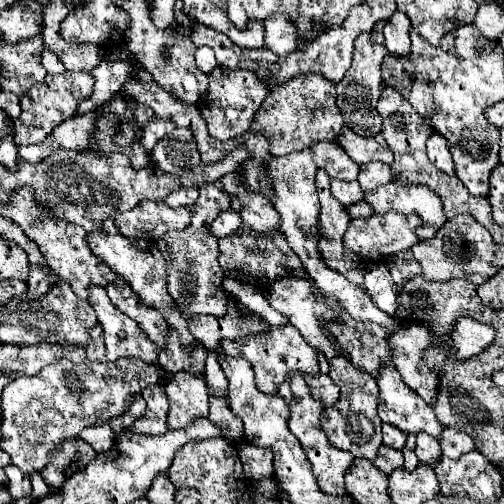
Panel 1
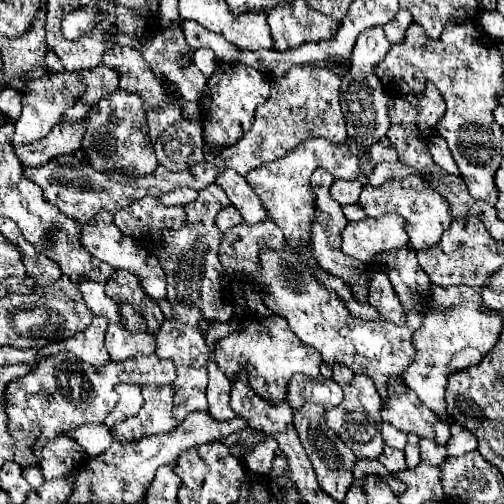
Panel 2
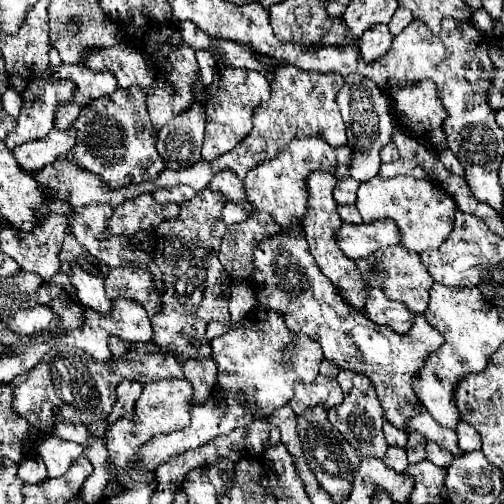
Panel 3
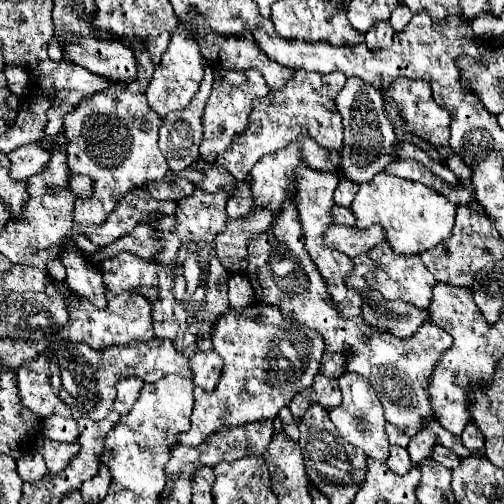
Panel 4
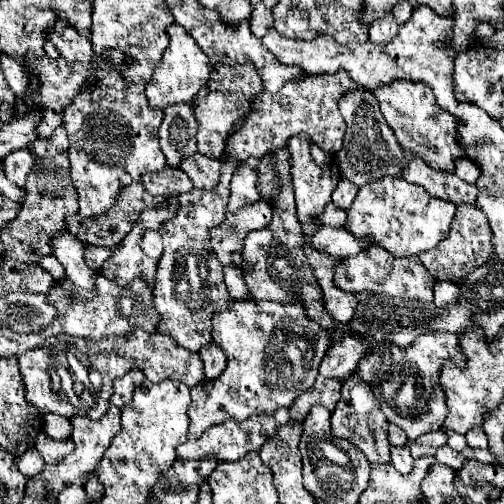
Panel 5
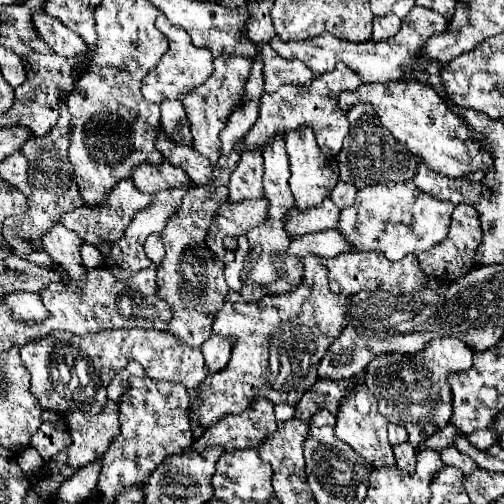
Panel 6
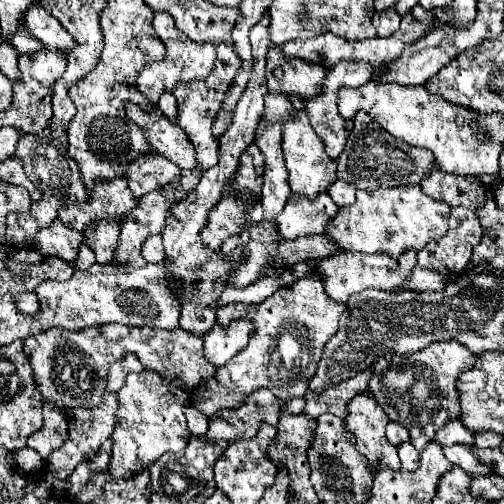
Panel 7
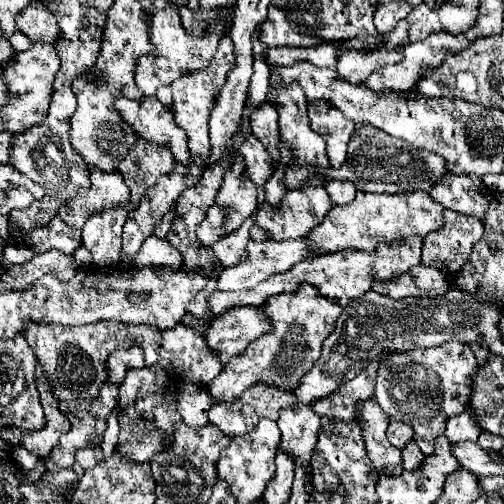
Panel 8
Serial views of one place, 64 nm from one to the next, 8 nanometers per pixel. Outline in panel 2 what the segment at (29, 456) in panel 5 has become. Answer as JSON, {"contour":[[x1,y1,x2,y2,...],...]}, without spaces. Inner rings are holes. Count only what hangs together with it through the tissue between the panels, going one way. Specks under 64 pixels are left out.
{"contour":[[38,466,26,468,26,470,22,470,22,474,24,474,24,478,28,480,28,484,30,484,34,490,40,488,40,484,44,484,44,478,42,478,42,472,40,472]]}

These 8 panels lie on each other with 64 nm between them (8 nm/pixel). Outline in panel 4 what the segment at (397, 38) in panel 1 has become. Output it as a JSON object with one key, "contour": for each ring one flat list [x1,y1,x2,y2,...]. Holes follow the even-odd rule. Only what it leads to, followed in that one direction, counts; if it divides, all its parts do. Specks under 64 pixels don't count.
{"contour":[[398,6,398,8,392,12,392,16,390,16,390,24,392,24,394,30,402,30,402,28,410,22,410,18,412,18,410,8,408,8,408,6]]}

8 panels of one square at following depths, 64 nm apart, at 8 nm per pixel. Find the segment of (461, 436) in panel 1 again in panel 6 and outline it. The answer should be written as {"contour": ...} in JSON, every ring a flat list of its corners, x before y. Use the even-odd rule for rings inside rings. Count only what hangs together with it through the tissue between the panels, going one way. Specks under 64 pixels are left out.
{"contour":[[486,428,486,430,476,430,476,432,472,432,472,434,468,436,468,440,470,440,472,446,484,450,484,448,490,448,498,438,496,438,496,434,494,434,490,428]]}

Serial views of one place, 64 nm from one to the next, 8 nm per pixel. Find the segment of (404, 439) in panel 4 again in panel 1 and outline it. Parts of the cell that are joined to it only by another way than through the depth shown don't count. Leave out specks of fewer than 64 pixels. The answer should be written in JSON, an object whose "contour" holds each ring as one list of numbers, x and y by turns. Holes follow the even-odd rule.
{"contour":[[384,424,382,426,382,434,384,434,384,444,394,448,394,450,402,450,406,444,406,432,400,432,400,428,392,426,392,424]]}

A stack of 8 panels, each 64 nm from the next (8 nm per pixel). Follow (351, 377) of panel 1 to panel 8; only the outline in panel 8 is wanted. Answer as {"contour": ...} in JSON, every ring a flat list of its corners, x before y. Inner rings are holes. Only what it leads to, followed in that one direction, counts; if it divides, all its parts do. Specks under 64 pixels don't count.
{"contour":[[368,398,368,400,360,400,354,412,356,412,354,420,360,424,366,452,374,468,380,474,392,474,392,476,402,474,404,468,402,468,400,450,394,448,386,438,386,428,390,418,384,414,384,410,372,398]]}

